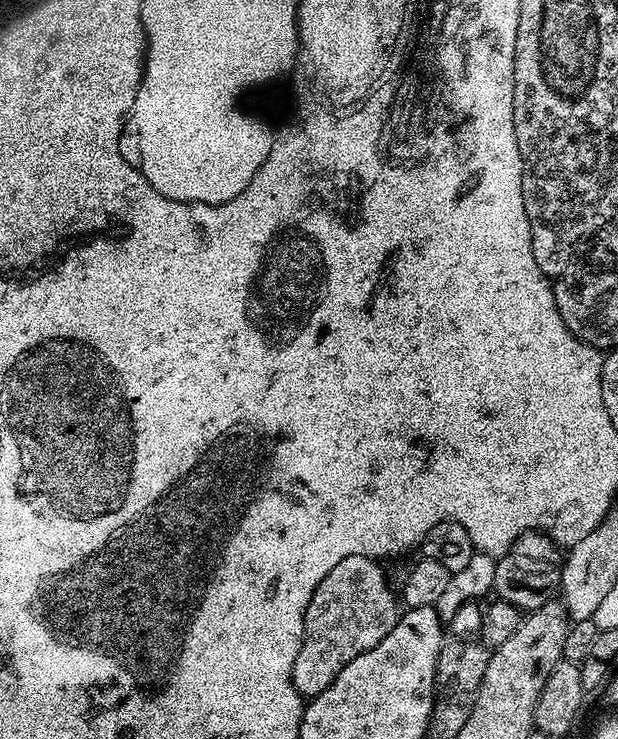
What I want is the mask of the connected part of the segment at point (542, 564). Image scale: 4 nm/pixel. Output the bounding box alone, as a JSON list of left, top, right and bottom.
[494,532,562,614]

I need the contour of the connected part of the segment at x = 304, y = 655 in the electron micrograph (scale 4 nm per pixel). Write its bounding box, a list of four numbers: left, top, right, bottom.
[292,556,398,698]

